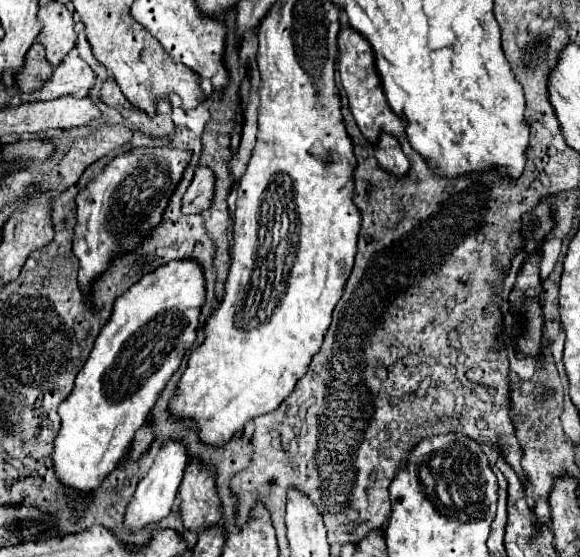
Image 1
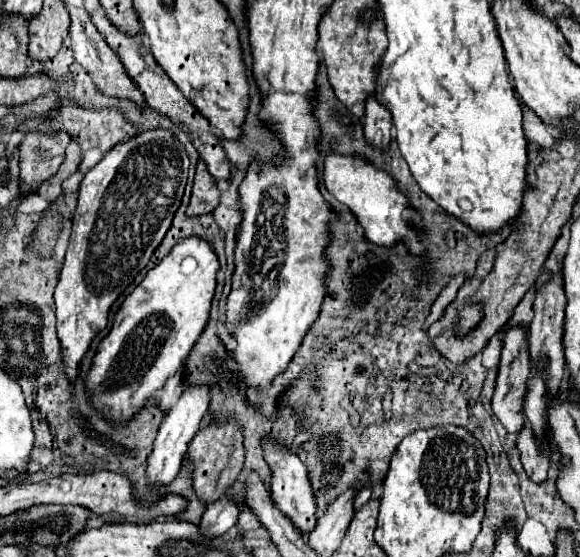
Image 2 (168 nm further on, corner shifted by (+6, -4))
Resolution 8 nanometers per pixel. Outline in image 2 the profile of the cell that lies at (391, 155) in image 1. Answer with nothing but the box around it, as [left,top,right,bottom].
[363,95,391,147]

